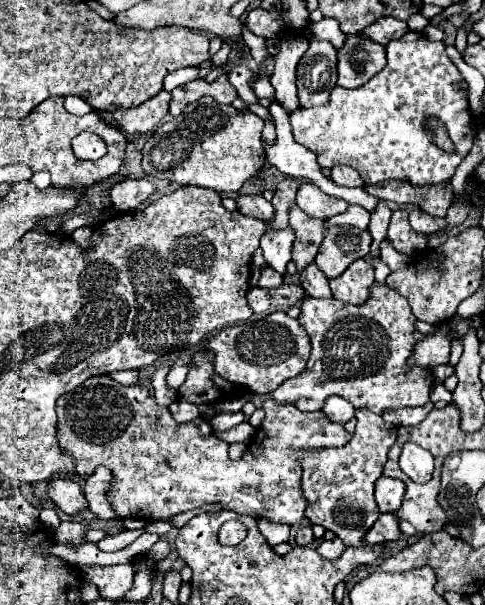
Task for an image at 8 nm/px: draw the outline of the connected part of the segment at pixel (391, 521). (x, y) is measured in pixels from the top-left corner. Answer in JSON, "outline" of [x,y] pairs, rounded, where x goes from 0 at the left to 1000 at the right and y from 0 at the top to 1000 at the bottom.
{"outline":[[[784,850],[775,866],[751,883],[751,899],[796,899],[825,889],[816,850]]]}

